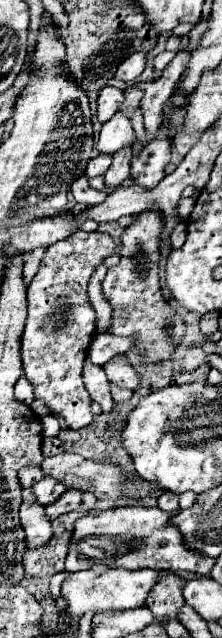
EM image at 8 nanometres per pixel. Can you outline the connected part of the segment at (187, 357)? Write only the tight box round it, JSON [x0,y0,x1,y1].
[180,346,206,372]

